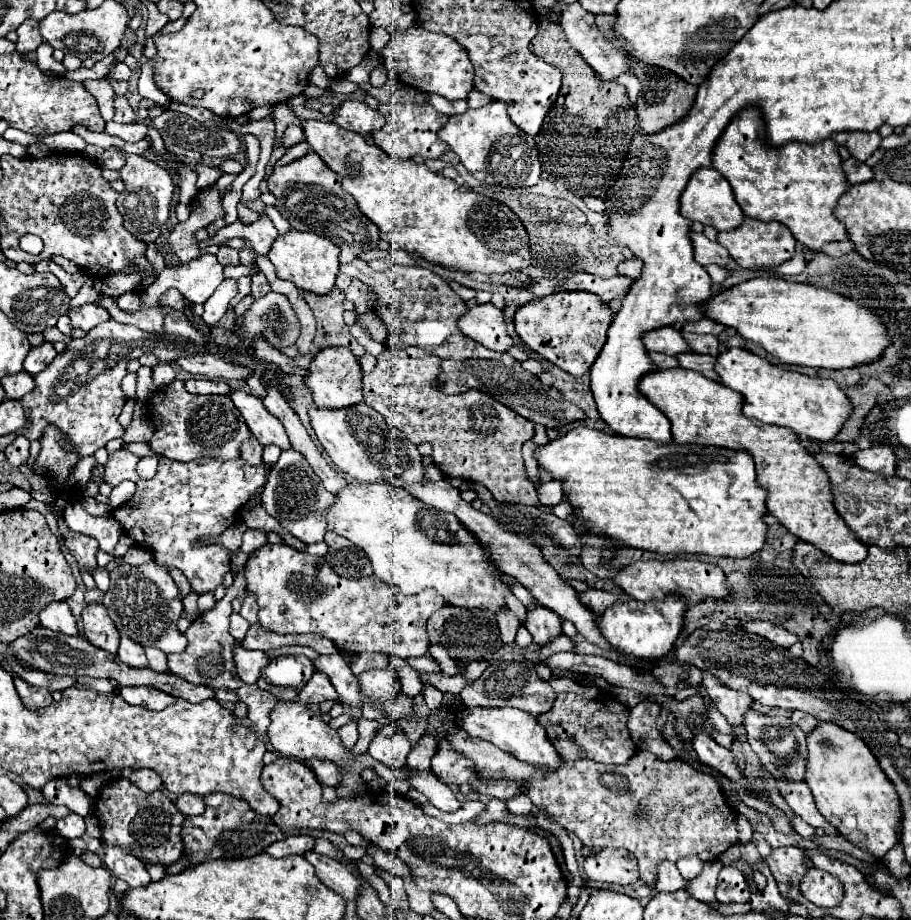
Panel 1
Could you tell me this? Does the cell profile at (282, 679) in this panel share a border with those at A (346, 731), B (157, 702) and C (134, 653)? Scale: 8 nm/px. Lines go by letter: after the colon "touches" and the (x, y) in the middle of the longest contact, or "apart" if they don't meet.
A: apart
B: apart
C: apart

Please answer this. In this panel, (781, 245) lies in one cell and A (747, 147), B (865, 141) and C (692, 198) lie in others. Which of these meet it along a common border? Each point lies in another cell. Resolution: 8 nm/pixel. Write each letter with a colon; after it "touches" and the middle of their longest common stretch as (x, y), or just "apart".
A: touches (775, 221)
B: apart
C: touches (735, 228)

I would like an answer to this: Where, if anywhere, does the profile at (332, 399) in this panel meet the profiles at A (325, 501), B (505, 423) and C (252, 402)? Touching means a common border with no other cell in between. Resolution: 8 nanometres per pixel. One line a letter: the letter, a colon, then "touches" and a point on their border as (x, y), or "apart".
A: apart
B: touches (362, 388)
C: apart

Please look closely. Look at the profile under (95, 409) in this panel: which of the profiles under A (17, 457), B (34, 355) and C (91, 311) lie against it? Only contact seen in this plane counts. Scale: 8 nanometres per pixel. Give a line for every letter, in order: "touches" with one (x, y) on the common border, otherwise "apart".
A: touches (25, 437)
B: touches (47, 366)
C: touches (98, 324)

